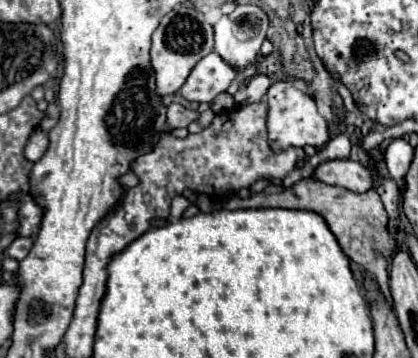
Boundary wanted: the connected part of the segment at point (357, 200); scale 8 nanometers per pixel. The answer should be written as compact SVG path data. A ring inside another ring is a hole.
M310 177L310 179L298 181L296 185L292 185L288 189L282 185L268 185L264 191L254 193L248 199L240 199L240 197L232 195L232 197L228 197L228 201L224 201L224 207L226 209L284 207L284 209L308 209L308 211L320 213L326 219L334 237L338 239L342 251L378 283L382 297L390 305L394 305L390 289L388 289L388 261L390 261L390 253L394 251L396 243L394 243L394 237L388 233L388 215L384 211L382 199L376 193L376 189L368 189L366 193L354 193L350 189L326 185L326 183L320 183Z

